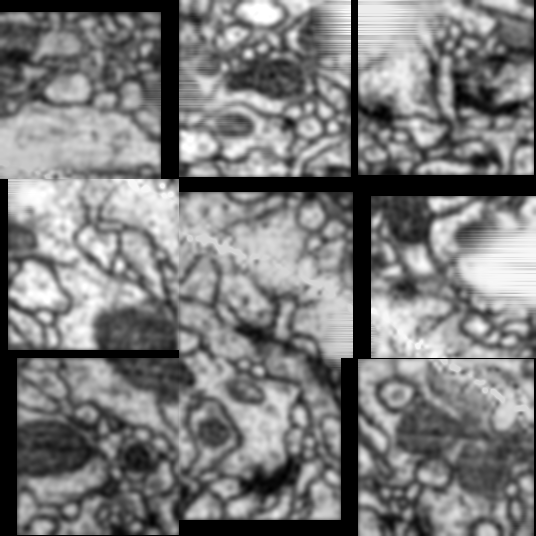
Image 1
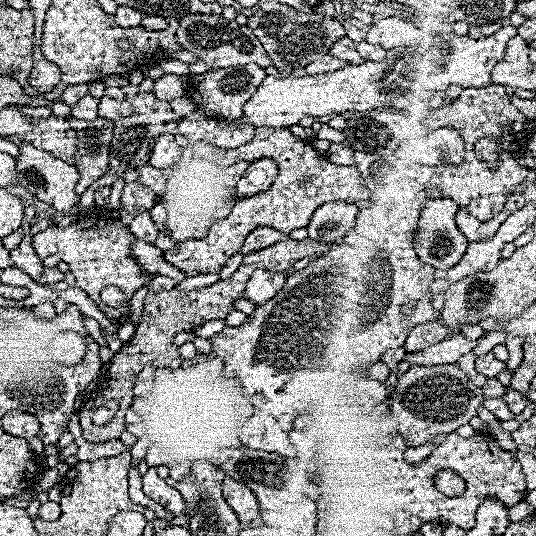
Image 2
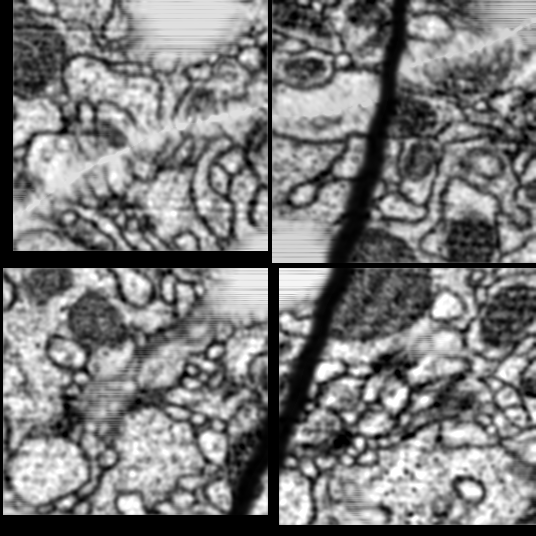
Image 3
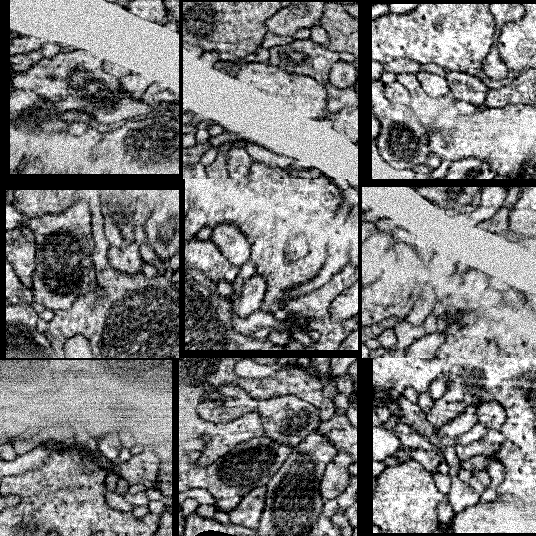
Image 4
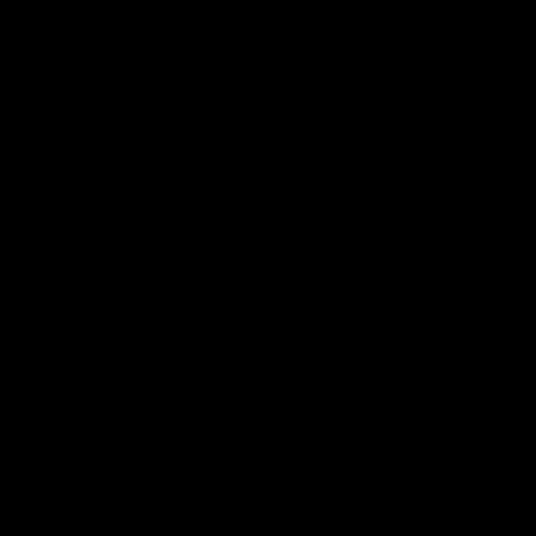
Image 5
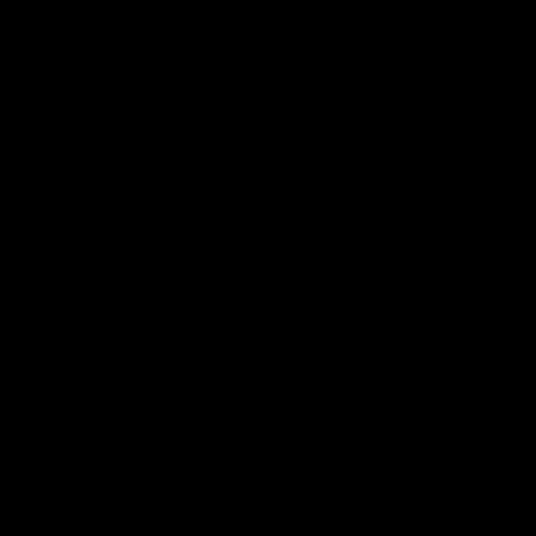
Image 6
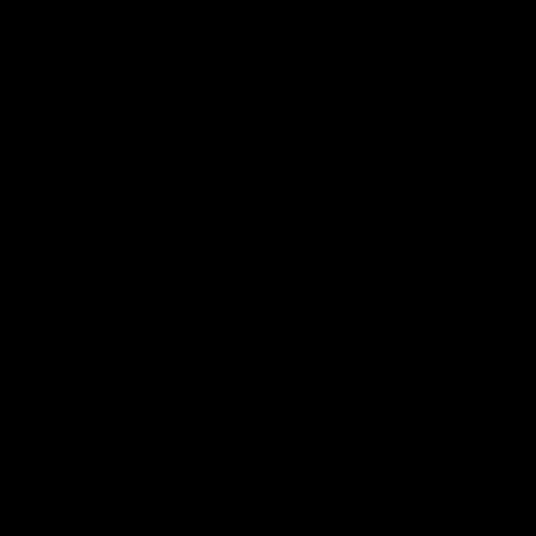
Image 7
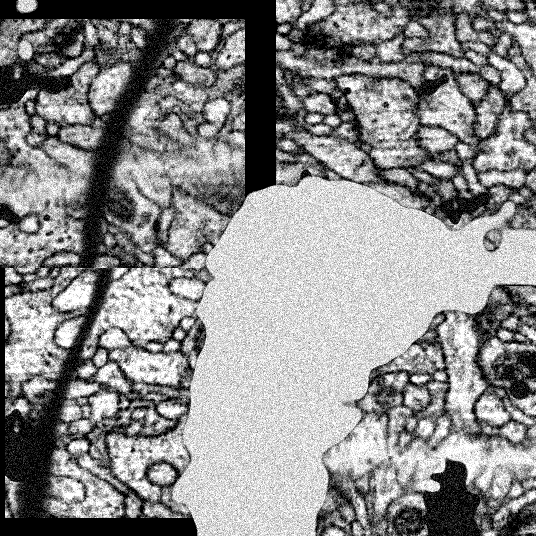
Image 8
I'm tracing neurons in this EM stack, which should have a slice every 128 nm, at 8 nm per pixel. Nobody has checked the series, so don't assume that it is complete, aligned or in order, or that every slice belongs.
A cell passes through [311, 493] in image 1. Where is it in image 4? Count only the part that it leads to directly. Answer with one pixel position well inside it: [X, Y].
[403, 507]

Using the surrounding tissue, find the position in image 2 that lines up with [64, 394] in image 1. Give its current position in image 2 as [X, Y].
[417, 342]

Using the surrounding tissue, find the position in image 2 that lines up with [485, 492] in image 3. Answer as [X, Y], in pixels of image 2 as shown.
[472, 486]

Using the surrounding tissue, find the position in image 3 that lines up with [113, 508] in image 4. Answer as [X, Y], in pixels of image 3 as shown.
[379, 467]

